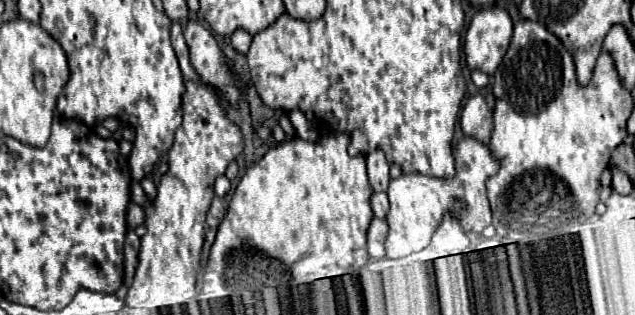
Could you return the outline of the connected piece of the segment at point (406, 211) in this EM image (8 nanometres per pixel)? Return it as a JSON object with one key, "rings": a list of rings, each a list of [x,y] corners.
{"rings":[[[464,137],[456,147],[456,177],[450,181],[434,179],[426,175],[400,175],[390,181],[388,199],[390,211],[386,215],[388,221],[388,239],[386,239],[386,257],[400,259],[410,253],[416,253],[428,245],[440,217],[450,211],[460,219],[466,231],[480,233],[492,221],[488,197],[486,197],[486,179],[496,175],[496,159],[490,155],[490,149],[476,139]]]}

